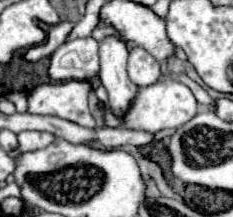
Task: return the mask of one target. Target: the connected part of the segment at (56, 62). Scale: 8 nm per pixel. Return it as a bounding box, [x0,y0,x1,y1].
[48,37,98,81]

